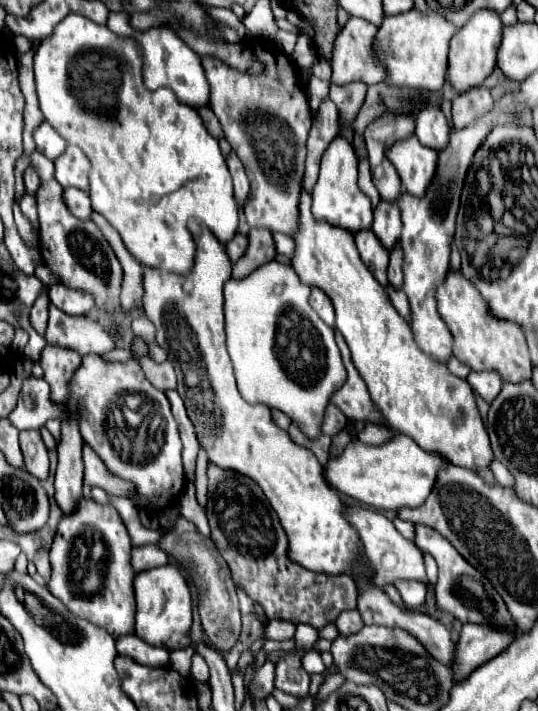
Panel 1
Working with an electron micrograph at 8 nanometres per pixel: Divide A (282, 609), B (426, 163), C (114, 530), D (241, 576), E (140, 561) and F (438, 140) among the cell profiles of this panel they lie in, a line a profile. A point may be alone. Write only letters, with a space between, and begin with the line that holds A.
A D
B
C
E
F

